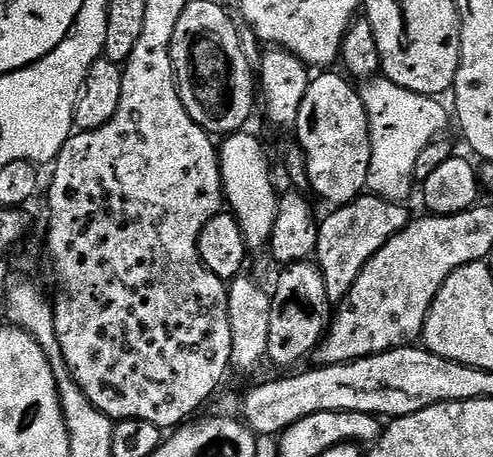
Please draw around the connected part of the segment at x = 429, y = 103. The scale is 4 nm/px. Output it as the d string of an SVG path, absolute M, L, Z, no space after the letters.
M372 77L358 88L369 121L371 160L367 191L394 203L403 203L416 182L415 166L421 149L440 138L447 127L447 111L434 95L413 93L386 77Z

